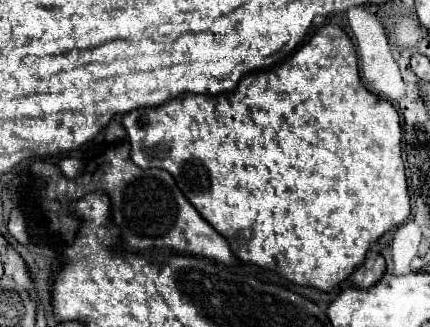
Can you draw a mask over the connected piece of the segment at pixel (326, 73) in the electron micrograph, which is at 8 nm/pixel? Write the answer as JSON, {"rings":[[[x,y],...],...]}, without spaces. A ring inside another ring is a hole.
{"rings":[[[331,24],[319,28],[309,42],[299,46],[279,66],[271,66],[267,70],[257,70],[257,72],[245,74],[243,80],[239,80],[239,86],[231,92],[223,92],[219,96],[185,92],[185,94],[179,94],[177,98],[169,100],[163,106],[131,110],[129,114],[123,116],[123,126],[125,126],[129,142],[131,142],[133,162],[139,168],[167,170],[175,178],[179,190],[195,206],[195,210],[199,210],[199,214],[229,242],[231,252],[239,260],[255,264],[263,270],[273,270],[279,276],[283,276],[285,280],[299,284],[299,286],[311,286],[321,292],[335,290],[343,280],[347,280],[351,276],[351,270],[355,270],[355,266],[363,264],[363,258],[365,258],[369,246],[375,240],[379,240],[385,232],[389,232],[391,228],[403,224],[411,214],[405,166],[403,166],[403,158],[401,158],[399,114],[387,100],[377,98],[361,84],[353,42],[341,28],[331,26]]]}

